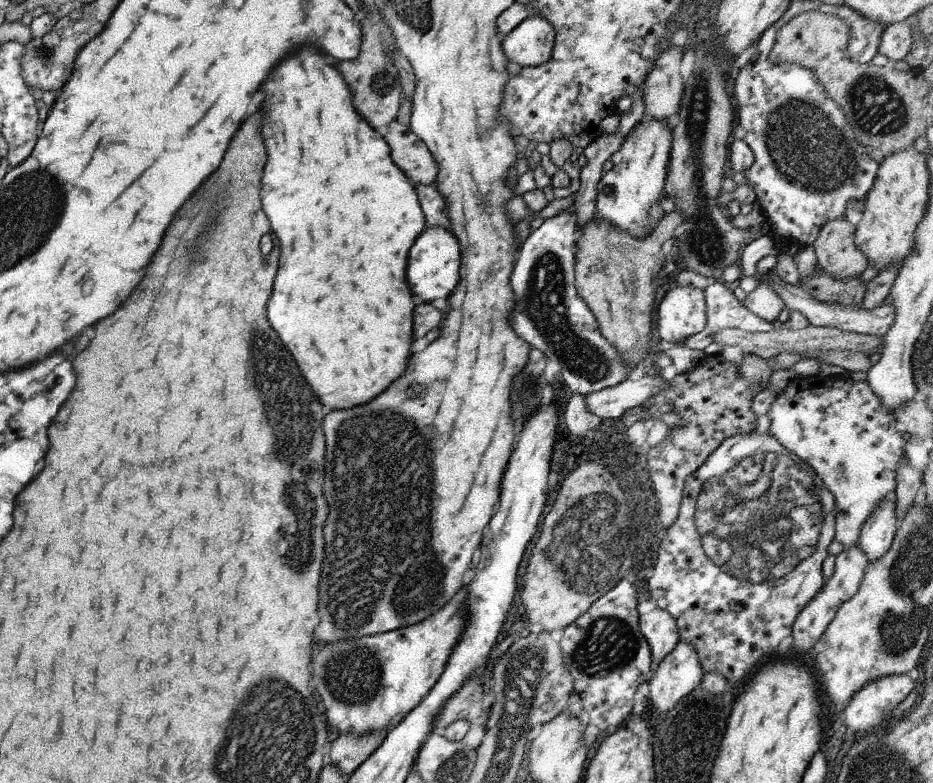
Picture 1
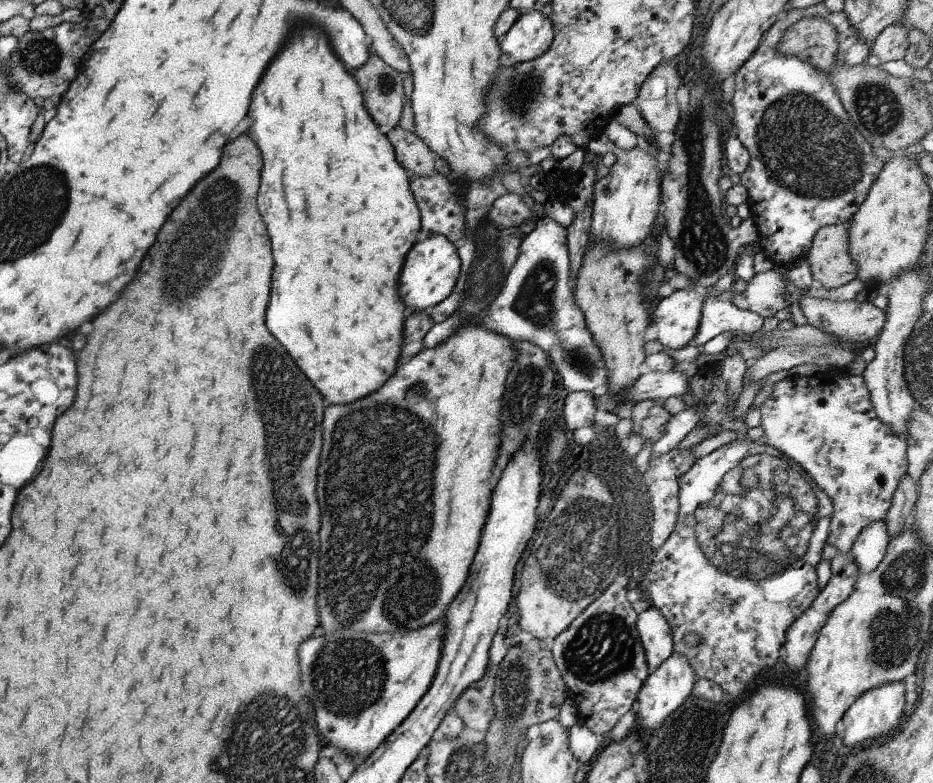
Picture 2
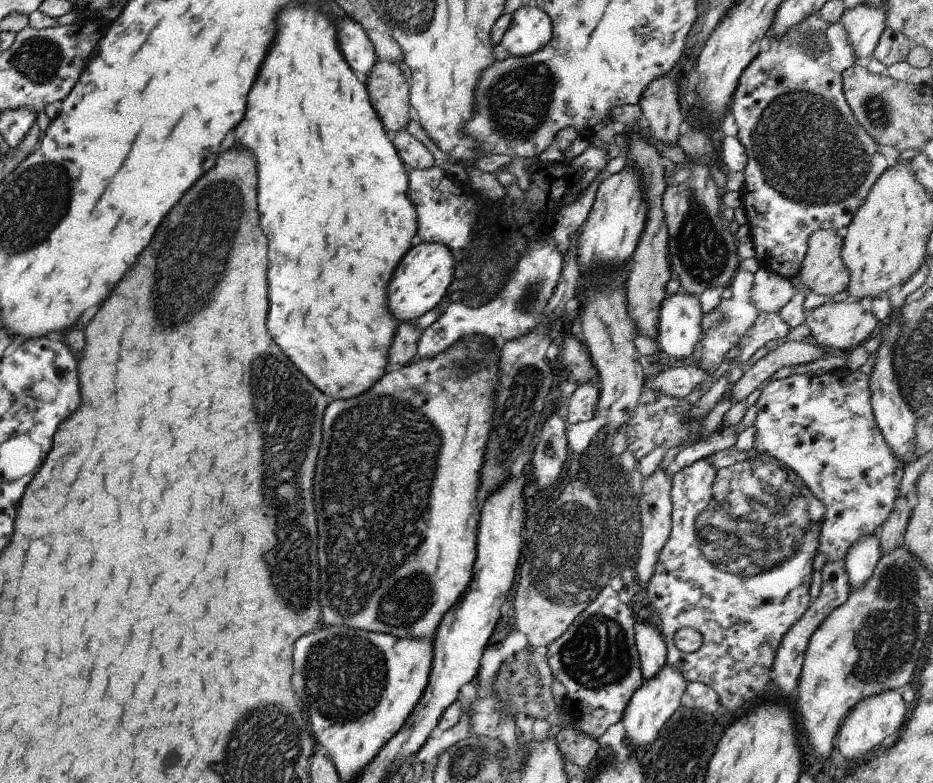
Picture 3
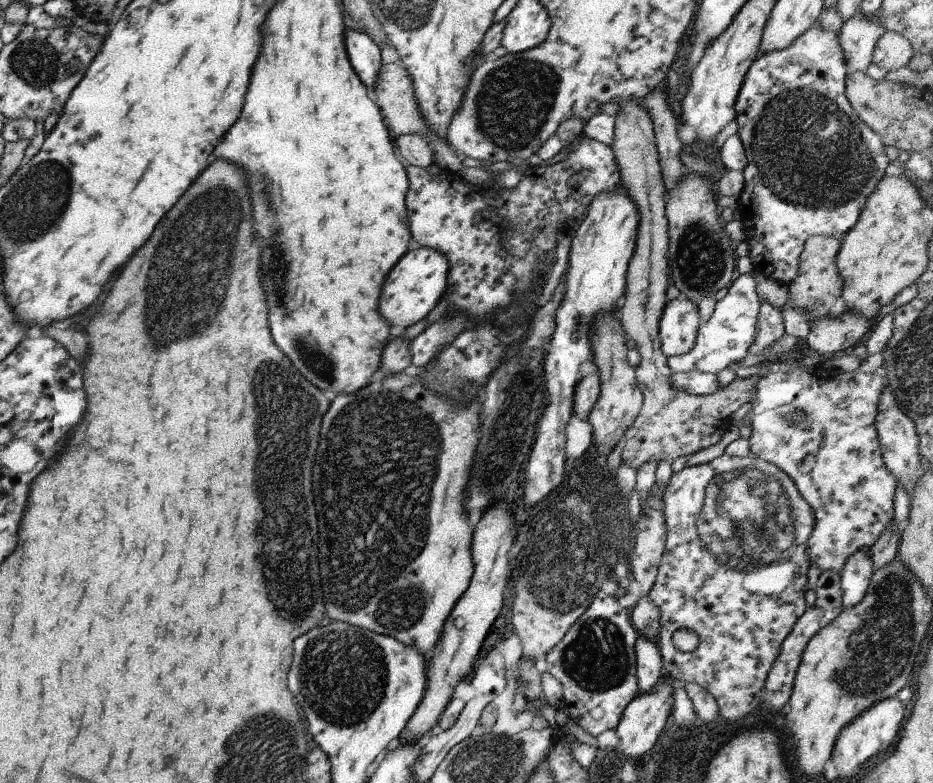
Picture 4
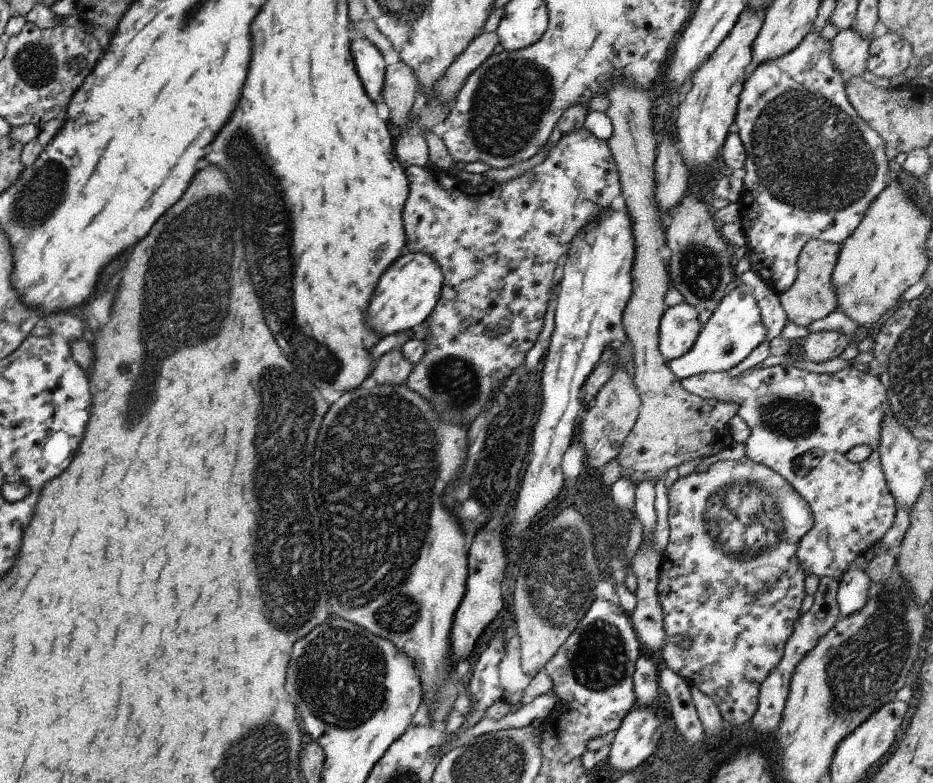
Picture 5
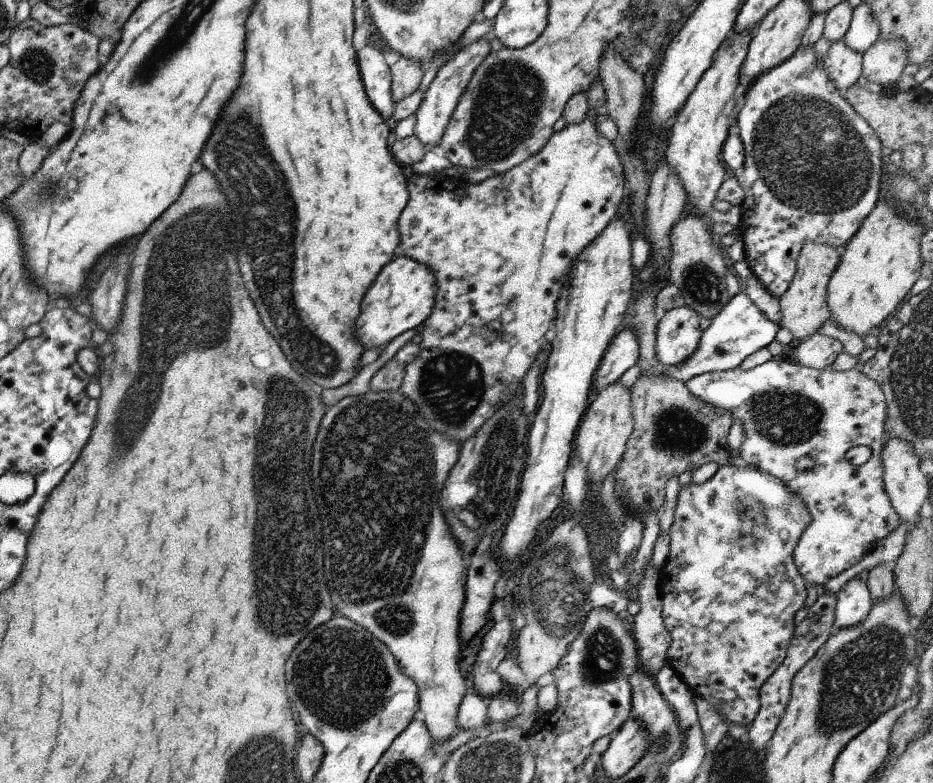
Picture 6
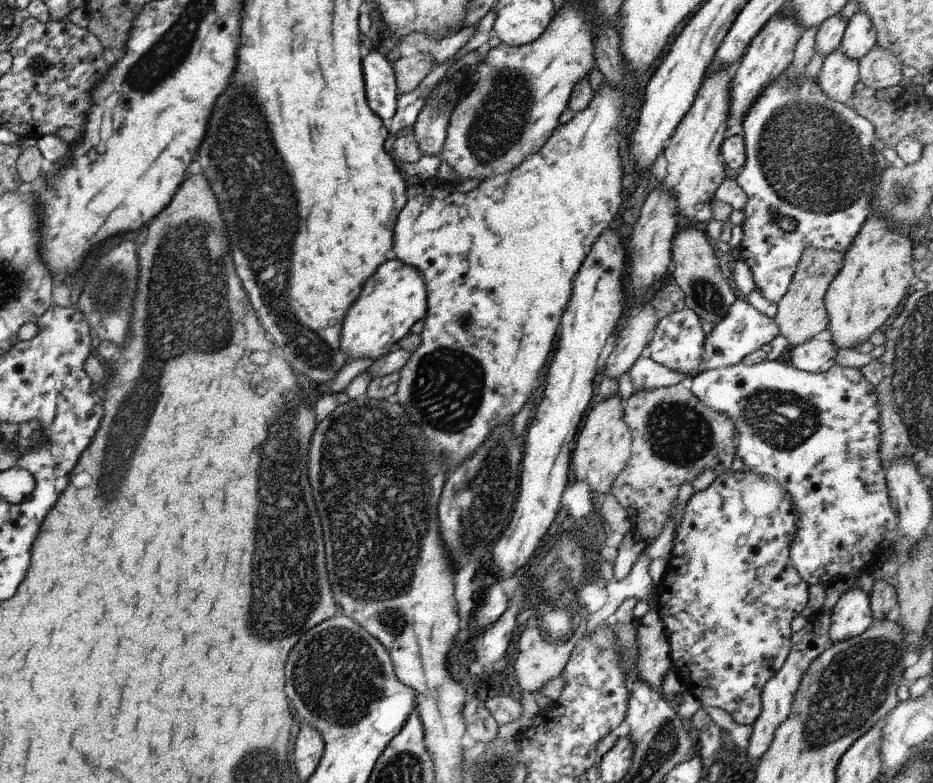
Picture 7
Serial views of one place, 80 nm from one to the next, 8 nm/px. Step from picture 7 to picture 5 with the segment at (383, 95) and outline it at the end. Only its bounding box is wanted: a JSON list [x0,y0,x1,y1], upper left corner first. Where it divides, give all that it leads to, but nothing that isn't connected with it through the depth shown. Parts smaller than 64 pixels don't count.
[351,37,385,105]

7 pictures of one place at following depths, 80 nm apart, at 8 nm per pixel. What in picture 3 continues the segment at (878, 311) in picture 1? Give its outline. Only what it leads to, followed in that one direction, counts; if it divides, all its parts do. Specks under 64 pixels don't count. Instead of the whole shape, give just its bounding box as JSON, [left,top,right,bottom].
[804,300,880,354]

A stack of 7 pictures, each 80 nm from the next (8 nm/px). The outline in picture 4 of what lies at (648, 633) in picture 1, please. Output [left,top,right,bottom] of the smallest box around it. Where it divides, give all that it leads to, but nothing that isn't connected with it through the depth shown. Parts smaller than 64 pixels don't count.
[634,634,664,693]

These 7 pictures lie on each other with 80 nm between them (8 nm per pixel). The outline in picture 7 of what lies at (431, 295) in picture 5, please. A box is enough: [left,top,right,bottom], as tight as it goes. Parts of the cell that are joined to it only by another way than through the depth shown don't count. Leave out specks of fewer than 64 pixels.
[340,257,427,361]

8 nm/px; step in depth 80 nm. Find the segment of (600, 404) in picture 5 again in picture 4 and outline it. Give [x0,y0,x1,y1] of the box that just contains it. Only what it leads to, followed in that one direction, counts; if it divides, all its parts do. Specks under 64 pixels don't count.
[587,311,642,458]

